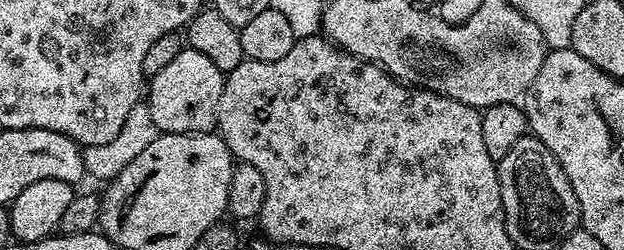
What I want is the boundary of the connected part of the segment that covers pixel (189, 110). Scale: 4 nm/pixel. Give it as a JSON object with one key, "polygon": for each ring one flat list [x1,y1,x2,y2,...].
{"polygon":[[182,48,179,56,152,75,148,83,147,105,151,120,155,120,158,131,166,134,204,134,212,131,217,124,217,105,224,83,225,74,215,68,203,52]]}

